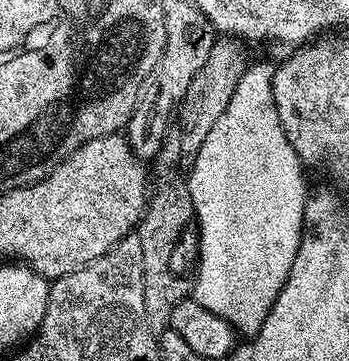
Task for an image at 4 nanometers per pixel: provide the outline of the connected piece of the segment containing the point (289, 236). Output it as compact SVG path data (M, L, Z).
M253 64L246 67L243 78L239 78L239 86L235 86L235 94L231 94L231 102L227 102L227 110L219 117L219 122L211 126L211 134L207 134L207 142L203 142L203 150L191 161L190 172L187 172L187 183L191 190L191 202L193 203L193 215L195 217L196 227L199 229L199 253L201 260L195 264L195 279L193 280L192 299L199 302L211 314L219 314L227 323L232 324L238 333L256 334L263 326L275 298L281 292L282 286L287 282L291 266L295 262L295 254L299 250L301 233L305 226L305 201L307 191L305 192L305 175L306 169L303 167L301 160L295 154L291 142L287 142L287 134L279 122L279 110L275 110L275 94L273 93L273 70L274 65L270 64Z

